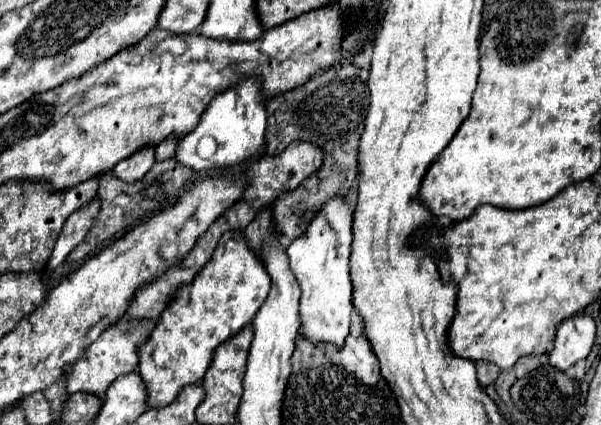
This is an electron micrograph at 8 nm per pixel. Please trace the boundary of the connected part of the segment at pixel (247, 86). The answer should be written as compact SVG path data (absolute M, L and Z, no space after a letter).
M257 79L239 81L235 87L227 89L225 93L217 95L211 101L209 109L203 113L195 131L191 131L185 139L179 141L175 159L181 165L195 169L197 173L245 163L263 149L265 127L267 127L267 113L265 113L265 99L261 93L261 81Z

